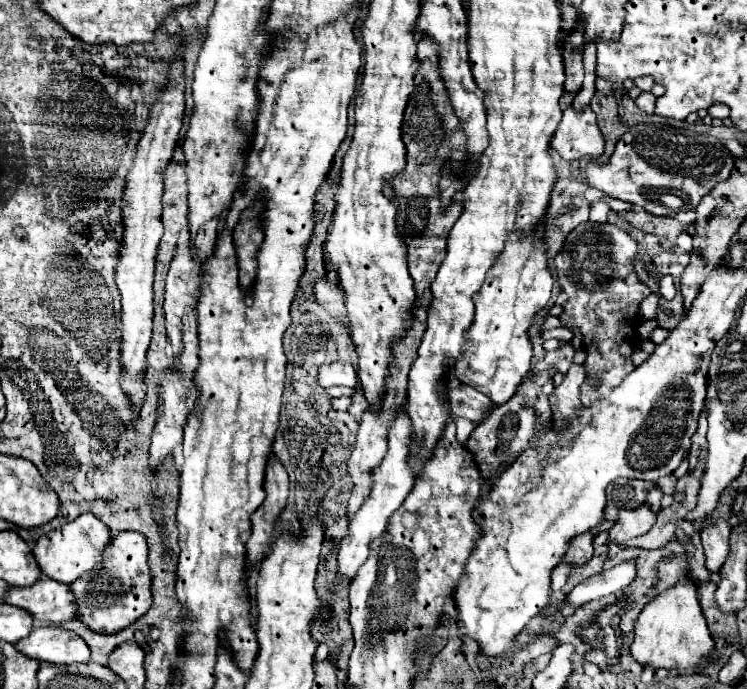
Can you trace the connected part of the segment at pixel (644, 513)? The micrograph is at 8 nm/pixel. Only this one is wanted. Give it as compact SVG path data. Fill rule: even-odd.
M647 503L639 505L637 509L625 509L621 511L615 527L609 531L609 537L615 543L621 543L621 541L629 541L633 537L645 535L653 527L655 517L657 517L655 511L651 511Z

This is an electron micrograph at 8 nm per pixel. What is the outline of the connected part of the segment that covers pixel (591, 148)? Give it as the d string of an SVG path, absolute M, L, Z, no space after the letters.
M569 107L551 139L551 149L555 149L565 161L579 161L583 157L601 157L605 151L605 137L597 127L593 111L575 111Z

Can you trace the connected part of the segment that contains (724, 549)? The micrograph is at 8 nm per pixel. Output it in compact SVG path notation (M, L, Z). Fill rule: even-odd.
M723 519L705 525L699 535L701 535L701 543L705 549L705 557L707 557L707 569L711 573L717 573L721 569L721 565L727 559L729 553L729 533L731 533L731 525Z

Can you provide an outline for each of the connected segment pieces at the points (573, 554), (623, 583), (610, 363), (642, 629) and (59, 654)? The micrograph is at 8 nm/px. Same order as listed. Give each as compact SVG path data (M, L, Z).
M587 531L585 535L577 535L575 539L569 541L569 549L567 553L563 555L563 563L569 563L569 565L587 565L589 559L593 557L593 533Z
M623 561L619 565L615 565L609 571L601 571L593 577L589 577L587 581L579 583L565 599L567 605L583 605L587 601L593 599L601 599L605 595L611 595L615 591L621 591L623 587L627 587L637 573L637 563L635 561Z
M589 223L587 227L573 229L567 235L563 249L555 257L557 281L569 295L559 317L565 327L583 331L583 345L587 351L583 367L589 377L601 377L599 387L593 387L589 379L581 386L581 402L585 407L591 406L595 399L615 389L633 371L633 315L637 327L639 303L651 293L649 287L639 283L633 271L633 259L637 253L639 245L631 239L629 233L609 223Z
M681 577L673 587L651 599L635 621L635 641L631 645L631 655L641 665L651 665L653 669L681 669L681 673L697 673L713 651L713 637L707 629L701 605L697 599L697 583L693 579Z
M53 625L33 629L25 639L15 643L15 649L31 659L55 665L89 661L89 647L85 641L73 635L73 631L65 631L63 627Z

